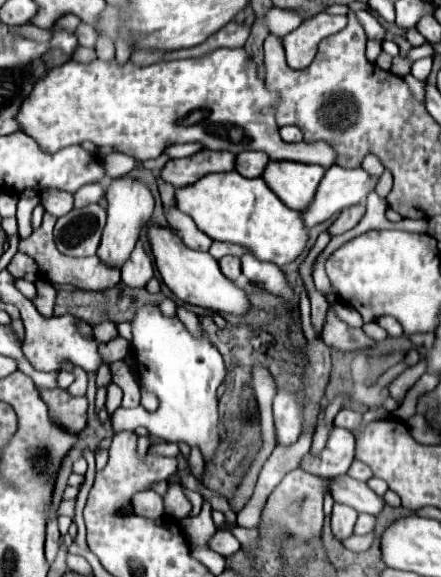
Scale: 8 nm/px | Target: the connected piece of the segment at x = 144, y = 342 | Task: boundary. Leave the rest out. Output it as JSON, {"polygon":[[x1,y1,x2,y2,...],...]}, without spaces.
{"polygon":[[143,305,141,309,135,311,131,323,131,333,133,333,133,351,137,355,139,363,139,383,145,391,151,391,157,395,159,409,155,413,149,411,133,411,133,409,117,409,113,413,113,431,121,429,137,429,137,427,147,427,149,435,155,435,163,441,179,443,185,441,187,445,197,445,209,461,217,449,219,443,219,431,217,431,217,387,223,383,225,377,225,365,221,359,221,353,217,347,207,339,207,337,195,337,189,333,189,329,177,319,177,317,165,317,157,305]]}

